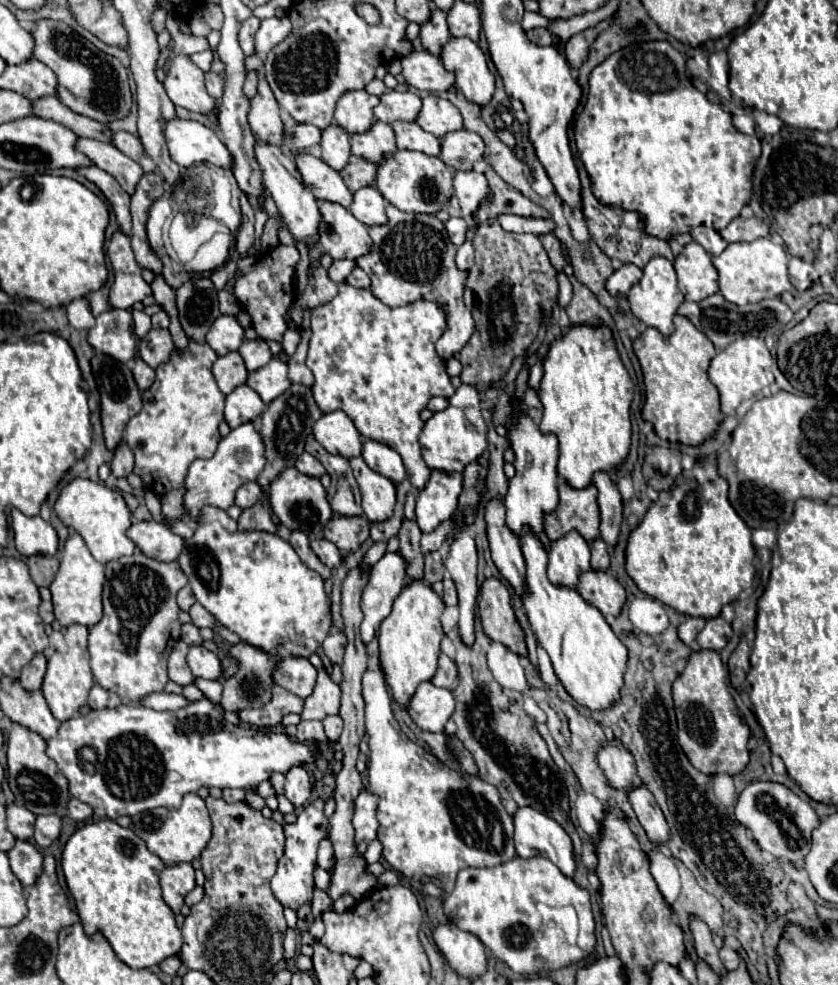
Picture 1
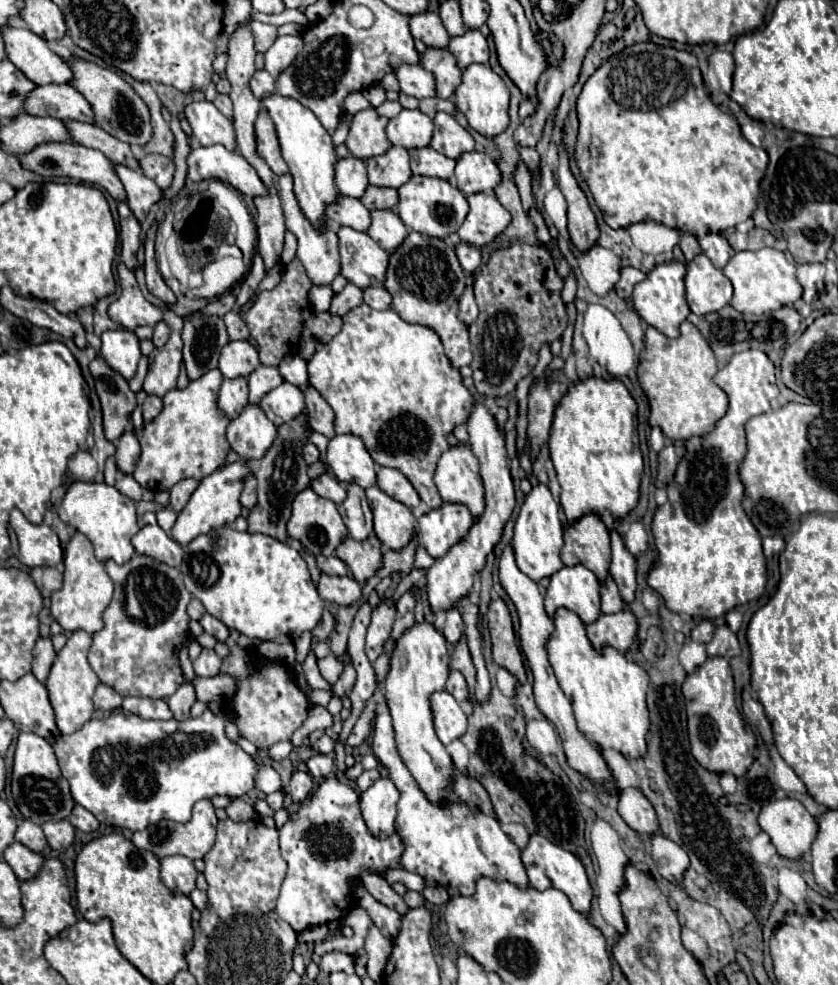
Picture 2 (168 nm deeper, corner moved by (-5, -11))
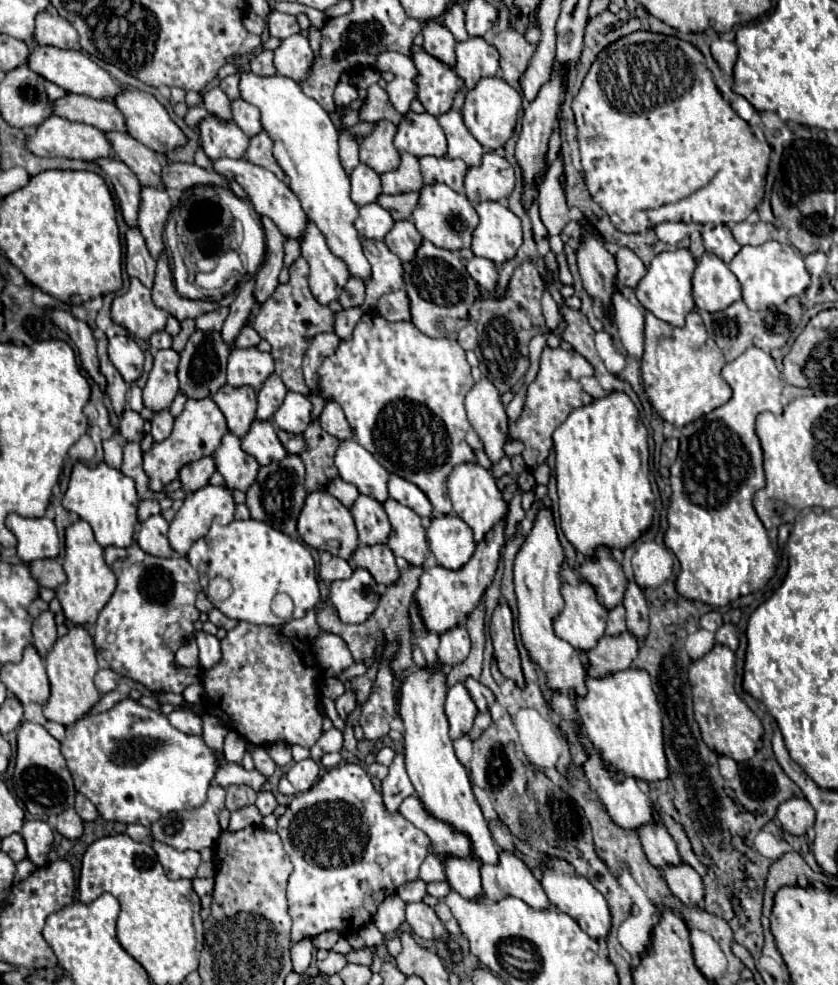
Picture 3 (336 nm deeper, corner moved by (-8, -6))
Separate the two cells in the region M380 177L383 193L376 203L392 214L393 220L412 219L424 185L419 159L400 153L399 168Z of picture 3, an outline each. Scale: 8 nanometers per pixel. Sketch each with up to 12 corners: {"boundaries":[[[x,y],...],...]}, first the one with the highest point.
{"boundaries":[[[400,153],[397,170],[380,177],[387,195],[420,192],[419,159]],[[420,192],[382,193],[377,204],[393,220],[412,219]]]}

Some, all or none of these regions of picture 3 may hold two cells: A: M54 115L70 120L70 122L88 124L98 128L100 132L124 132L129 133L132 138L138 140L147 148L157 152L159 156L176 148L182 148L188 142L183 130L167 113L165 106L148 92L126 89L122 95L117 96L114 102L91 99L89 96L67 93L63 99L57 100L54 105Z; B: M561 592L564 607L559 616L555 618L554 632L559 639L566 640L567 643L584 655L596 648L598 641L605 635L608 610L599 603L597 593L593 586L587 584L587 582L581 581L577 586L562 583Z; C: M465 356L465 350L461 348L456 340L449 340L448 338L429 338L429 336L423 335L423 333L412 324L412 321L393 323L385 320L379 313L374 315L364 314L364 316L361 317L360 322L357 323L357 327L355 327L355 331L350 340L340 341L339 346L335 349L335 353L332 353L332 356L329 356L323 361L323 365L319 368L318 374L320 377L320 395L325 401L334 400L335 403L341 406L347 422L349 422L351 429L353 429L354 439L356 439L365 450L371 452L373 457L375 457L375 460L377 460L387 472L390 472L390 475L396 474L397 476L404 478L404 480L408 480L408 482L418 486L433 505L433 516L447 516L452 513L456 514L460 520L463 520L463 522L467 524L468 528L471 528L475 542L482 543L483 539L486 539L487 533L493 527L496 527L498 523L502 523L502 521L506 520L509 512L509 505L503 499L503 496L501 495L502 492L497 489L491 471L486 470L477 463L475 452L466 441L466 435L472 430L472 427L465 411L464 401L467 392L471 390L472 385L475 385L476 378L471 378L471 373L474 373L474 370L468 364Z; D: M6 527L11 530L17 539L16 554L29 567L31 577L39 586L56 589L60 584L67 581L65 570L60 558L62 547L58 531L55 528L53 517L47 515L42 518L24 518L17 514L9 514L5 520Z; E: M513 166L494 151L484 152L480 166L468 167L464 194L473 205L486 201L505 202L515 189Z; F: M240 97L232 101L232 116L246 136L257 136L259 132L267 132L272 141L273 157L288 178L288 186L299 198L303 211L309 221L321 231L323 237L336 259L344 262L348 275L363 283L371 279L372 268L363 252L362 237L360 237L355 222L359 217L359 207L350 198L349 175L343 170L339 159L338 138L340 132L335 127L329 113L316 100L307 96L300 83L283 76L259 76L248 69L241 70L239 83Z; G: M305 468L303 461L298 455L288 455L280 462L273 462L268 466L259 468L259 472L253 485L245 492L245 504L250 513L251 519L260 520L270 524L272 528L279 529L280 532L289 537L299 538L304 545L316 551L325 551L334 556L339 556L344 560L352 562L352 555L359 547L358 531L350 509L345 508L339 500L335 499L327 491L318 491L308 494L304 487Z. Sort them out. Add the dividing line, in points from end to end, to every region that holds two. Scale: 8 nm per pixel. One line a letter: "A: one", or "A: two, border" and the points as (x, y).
A: two, border (114, 102), (114, 105), (124, 115), (127, 132)
B: one
C: two, border (476, 463), (467, 462), (459, 464), (446, 480), (447, 495), (453, 512)
D: two, border (59, 558), (43, 557), (27, 564)
E: one
F: two, border (240, 97), (251, 103), (258, 110), (263, 130)
G: two, border (308, 494), (298, 514), (296, 522), (297, 536)

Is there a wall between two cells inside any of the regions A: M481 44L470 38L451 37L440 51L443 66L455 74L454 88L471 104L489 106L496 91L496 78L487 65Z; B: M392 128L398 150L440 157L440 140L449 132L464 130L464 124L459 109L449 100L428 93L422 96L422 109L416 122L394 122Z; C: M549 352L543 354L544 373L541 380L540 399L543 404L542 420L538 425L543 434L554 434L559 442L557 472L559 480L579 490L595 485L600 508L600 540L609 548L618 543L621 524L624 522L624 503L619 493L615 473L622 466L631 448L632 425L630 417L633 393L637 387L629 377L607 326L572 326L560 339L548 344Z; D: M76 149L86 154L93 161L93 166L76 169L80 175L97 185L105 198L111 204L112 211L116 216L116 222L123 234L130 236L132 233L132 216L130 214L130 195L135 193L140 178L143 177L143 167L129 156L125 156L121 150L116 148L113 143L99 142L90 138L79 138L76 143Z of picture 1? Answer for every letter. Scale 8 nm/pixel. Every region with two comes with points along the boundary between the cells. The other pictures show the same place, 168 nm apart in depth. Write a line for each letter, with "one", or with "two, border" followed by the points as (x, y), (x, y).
A: one
B: two, border (415, 123), (418, 123), (439, 141)
C: two, border (614, 474), (598, 471), (592, 477), (593, 484)
D: two, border (94, 165), (106, 171), (129, 195)

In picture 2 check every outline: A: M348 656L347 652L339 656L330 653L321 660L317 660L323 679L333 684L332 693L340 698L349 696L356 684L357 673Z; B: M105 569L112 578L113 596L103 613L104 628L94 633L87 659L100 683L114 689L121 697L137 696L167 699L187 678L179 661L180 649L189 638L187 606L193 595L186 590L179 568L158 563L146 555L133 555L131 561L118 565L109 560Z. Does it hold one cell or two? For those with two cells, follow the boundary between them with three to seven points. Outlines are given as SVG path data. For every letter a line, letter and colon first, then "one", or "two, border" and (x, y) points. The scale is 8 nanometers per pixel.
A: two, border (337, 656), (337, 660), (342, 665), (342, 670), (333, 684)
B: one

